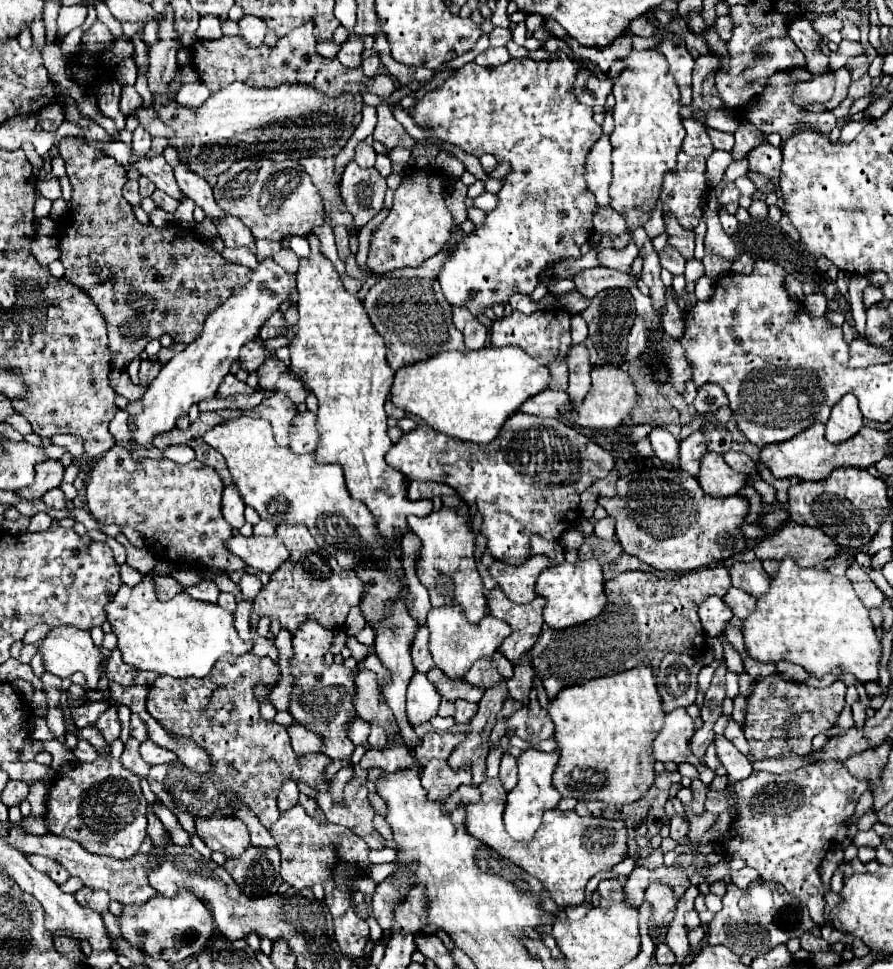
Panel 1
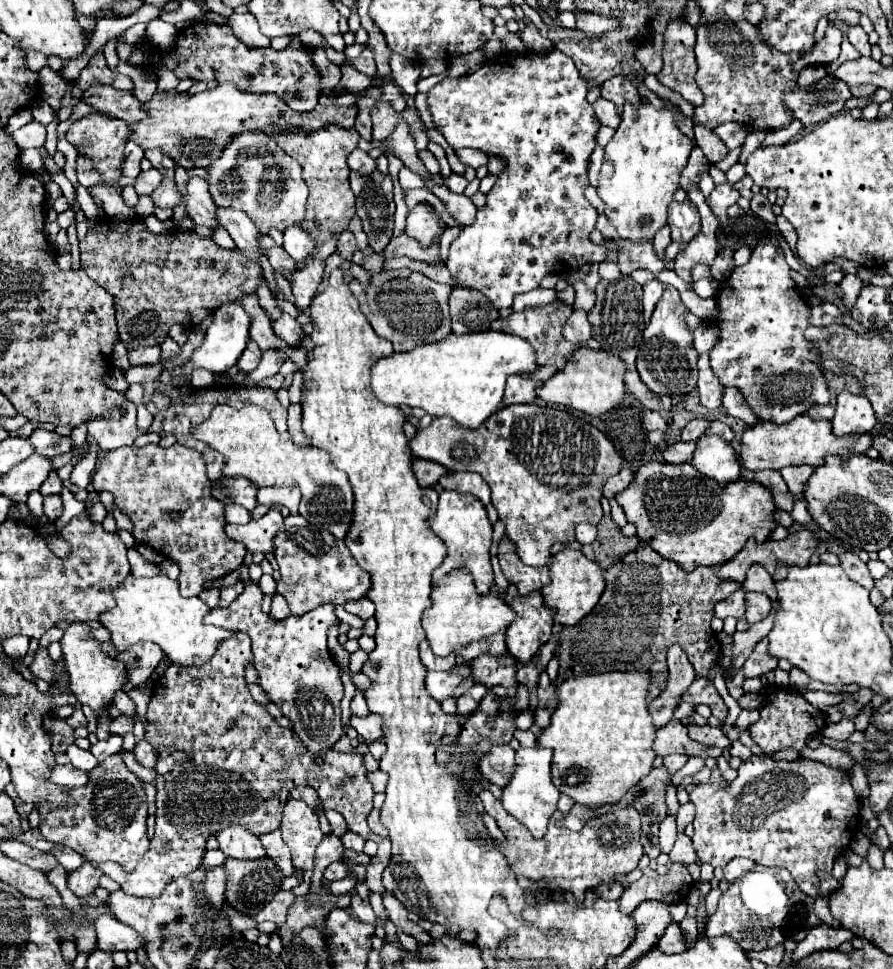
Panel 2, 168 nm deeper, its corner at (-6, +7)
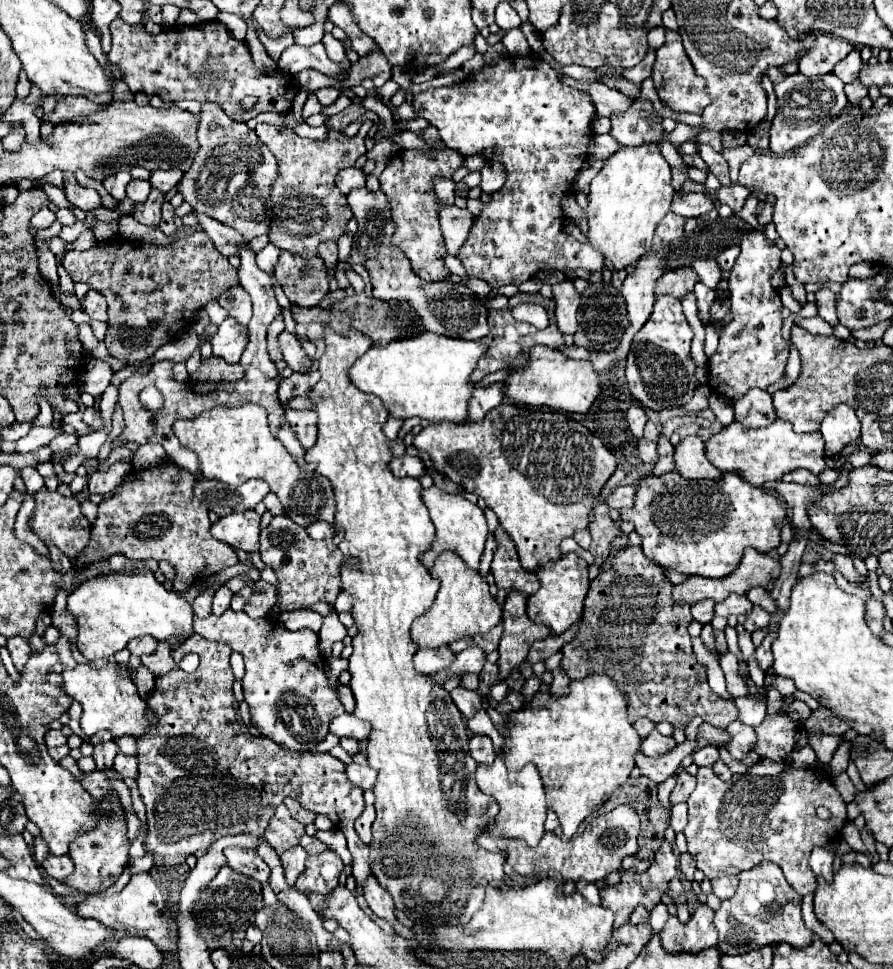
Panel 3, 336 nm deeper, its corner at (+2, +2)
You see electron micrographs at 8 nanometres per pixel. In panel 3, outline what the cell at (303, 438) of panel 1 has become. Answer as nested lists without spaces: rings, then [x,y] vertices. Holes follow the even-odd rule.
[[[286,410],[286,420],[298,438],[306,436],[310,428],[316,428],[316,414],[310,410]]]

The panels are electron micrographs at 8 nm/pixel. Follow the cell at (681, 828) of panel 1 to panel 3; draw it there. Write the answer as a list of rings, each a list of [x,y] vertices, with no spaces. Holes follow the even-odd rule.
[[[676,804],[676,806],[672,806],[670,814],[672,814],[672,822],[670,822],[672,830],[674,830],[676,834],[682,832],[684,826],[686,826],[686,804]]]

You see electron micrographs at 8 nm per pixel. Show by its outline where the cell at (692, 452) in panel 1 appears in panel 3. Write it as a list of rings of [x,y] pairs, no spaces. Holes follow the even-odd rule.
[[[640,438],[638,440],[638,456],[640,456],[642,462],[656,462],[658,460],[658,446],[656,446],[656,442]]]

